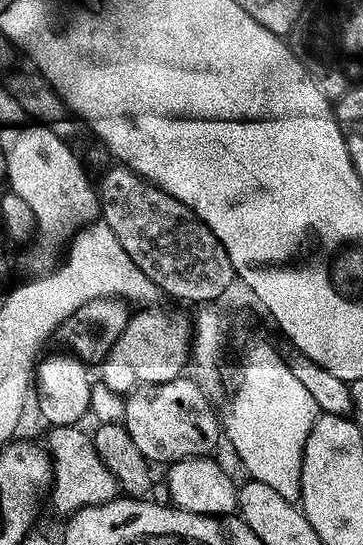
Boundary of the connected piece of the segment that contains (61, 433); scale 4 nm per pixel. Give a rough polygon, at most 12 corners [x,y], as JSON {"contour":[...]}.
{"contour":[[79,426],[52,427],[50,499],[64,517],[118,495]]}

